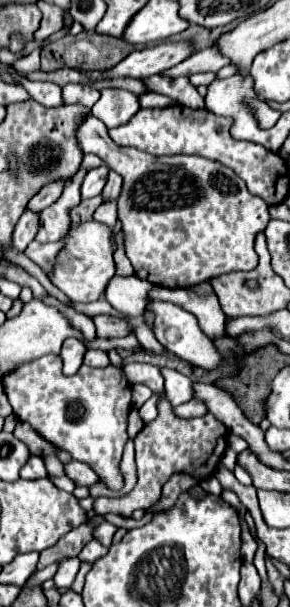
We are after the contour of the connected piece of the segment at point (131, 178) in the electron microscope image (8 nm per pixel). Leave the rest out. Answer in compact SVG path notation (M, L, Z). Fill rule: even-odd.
M87 117L79 125L77 139L85 153L101 157L103 163L107 163L123 177L121 195L117 199L117 213L121 219L125 255L129 257L137 277L159 287L187 289L223 273L251 271L257 267L257 253L253 245L257 233L265 231L267 223L271 221L269 207L265 201L261 201L261 197L251 195L245 181L241 181L229 167L199 155L153 157L133 147L121 147L111 141L105 125L95 117Z

